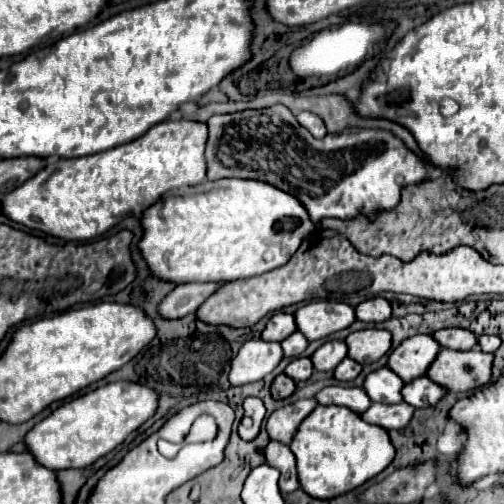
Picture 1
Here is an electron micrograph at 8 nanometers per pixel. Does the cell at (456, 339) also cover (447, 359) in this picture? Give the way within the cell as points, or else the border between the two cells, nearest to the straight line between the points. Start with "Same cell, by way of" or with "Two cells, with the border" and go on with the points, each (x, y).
Two cells, with the border (441, 348), (453, 349), (454, 351), (467, 351), (473, 348), (477, 348)

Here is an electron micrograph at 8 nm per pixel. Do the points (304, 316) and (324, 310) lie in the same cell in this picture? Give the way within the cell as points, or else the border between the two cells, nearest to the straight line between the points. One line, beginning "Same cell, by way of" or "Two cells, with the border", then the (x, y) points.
Same cell, by way of (313, 307)

